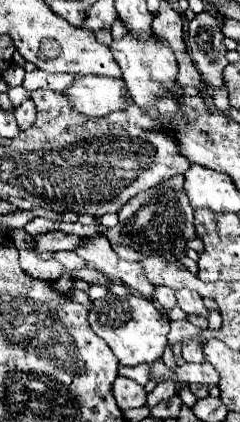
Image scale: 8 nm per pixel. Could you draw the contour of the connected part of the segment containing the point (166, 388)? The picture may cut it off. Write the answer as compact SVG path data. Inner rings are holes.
M162 382L162 384L156 384L156 388L148 394L148 406L156 406L160 400L166 400L166 398L172 398L174 394L178 392L178 384L176 382Z

